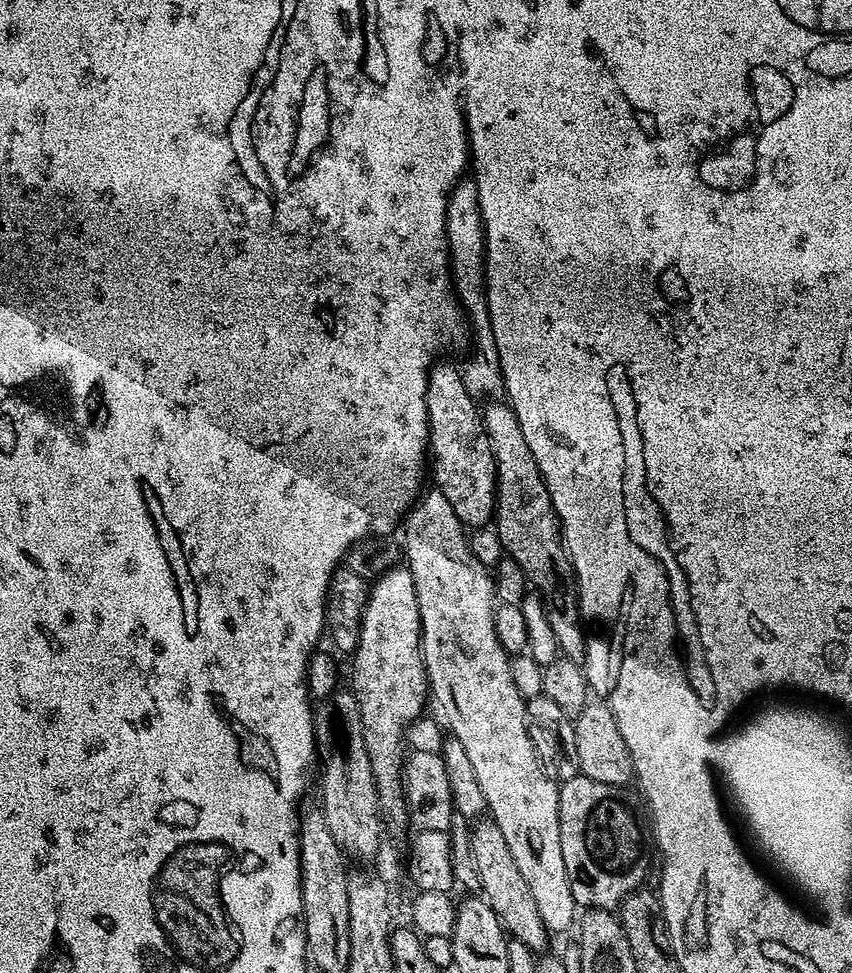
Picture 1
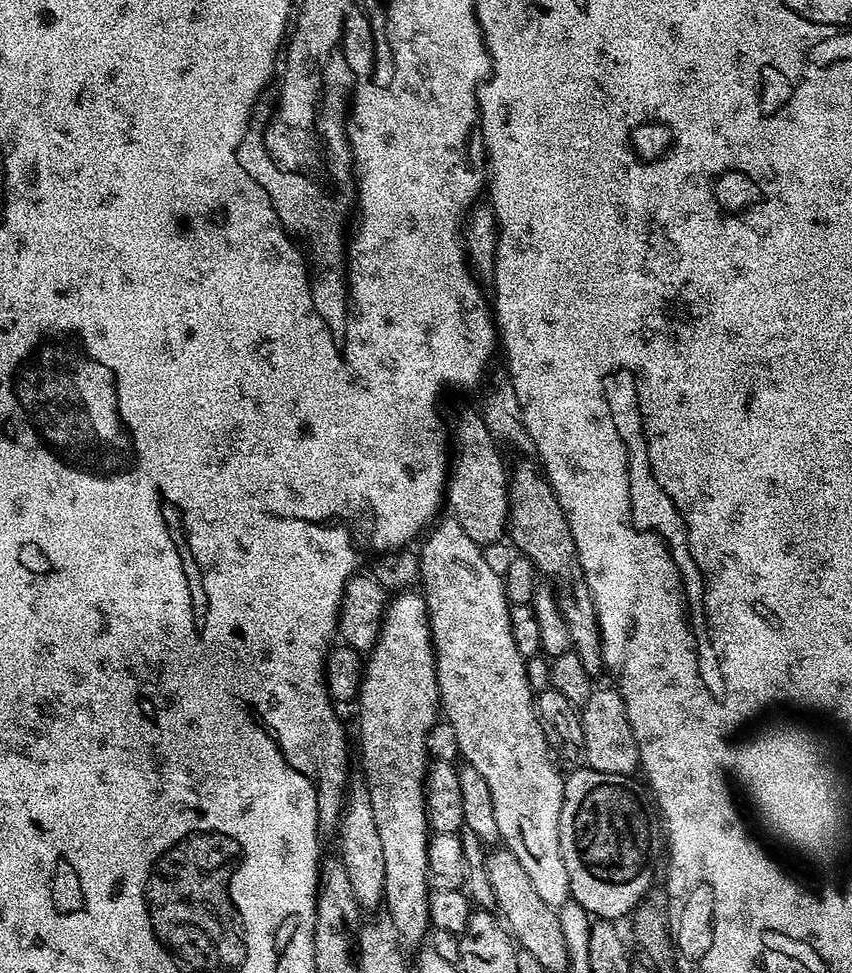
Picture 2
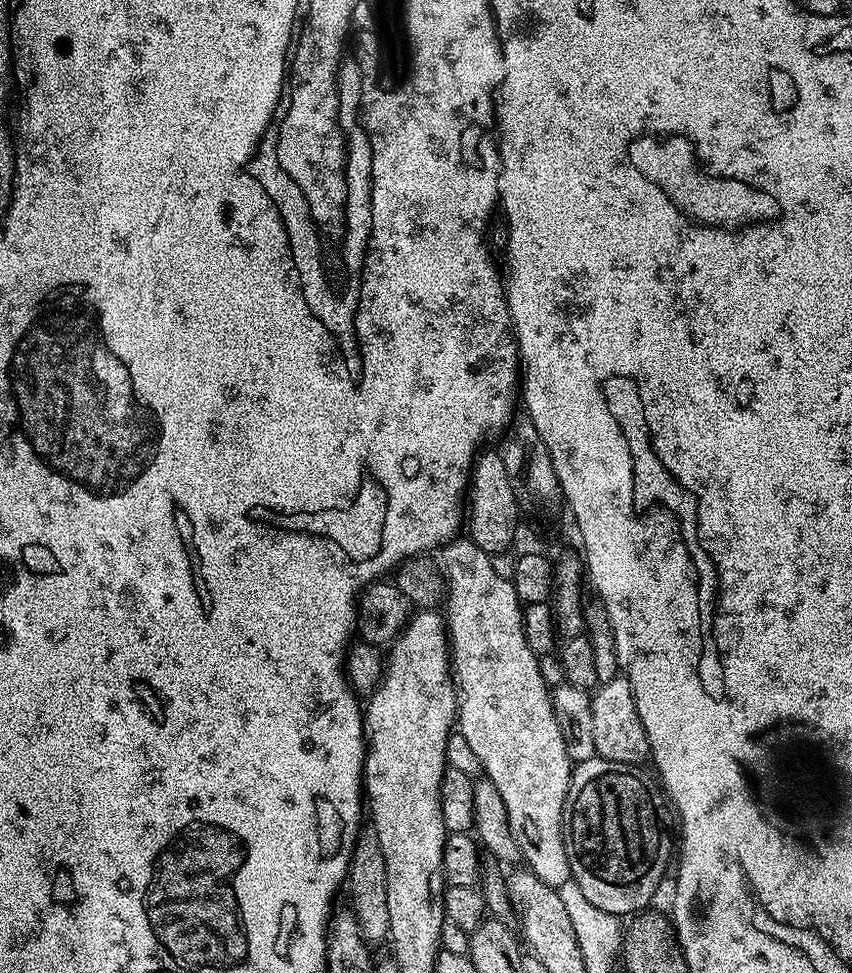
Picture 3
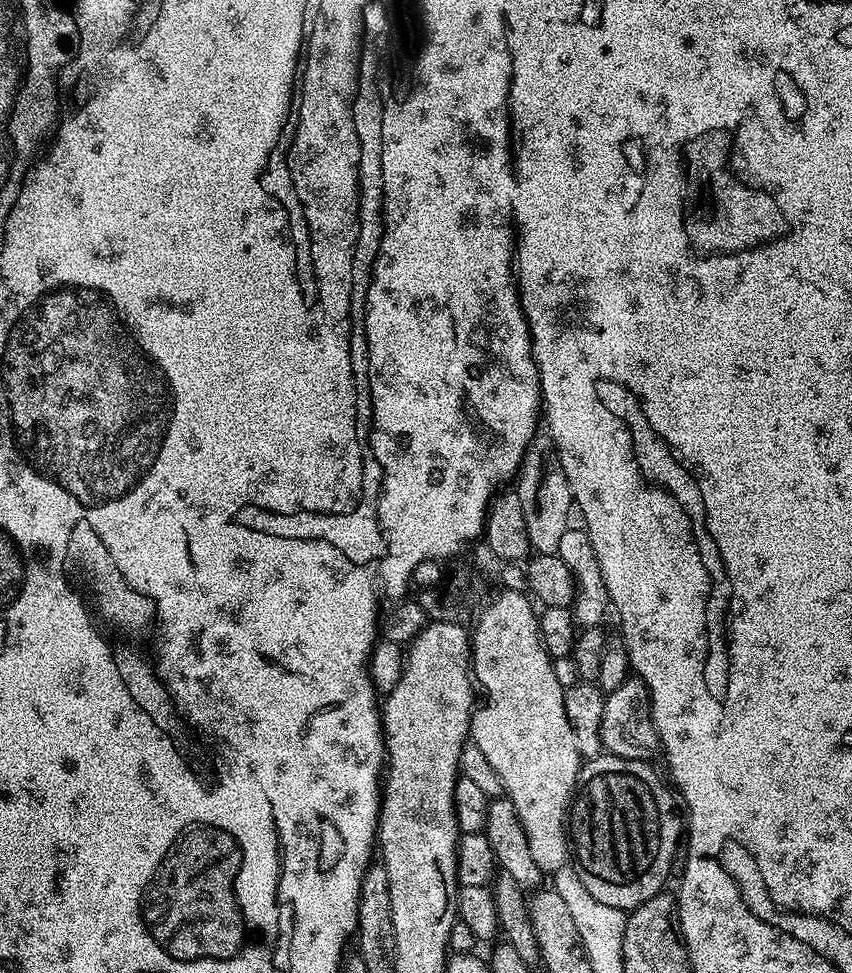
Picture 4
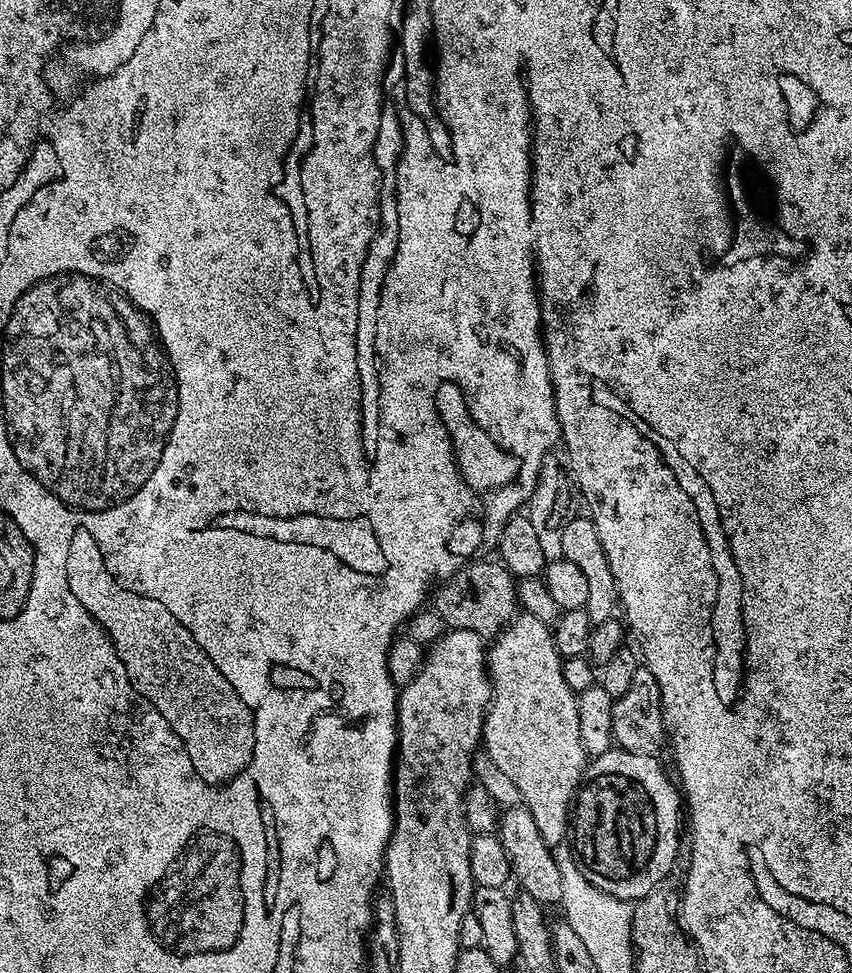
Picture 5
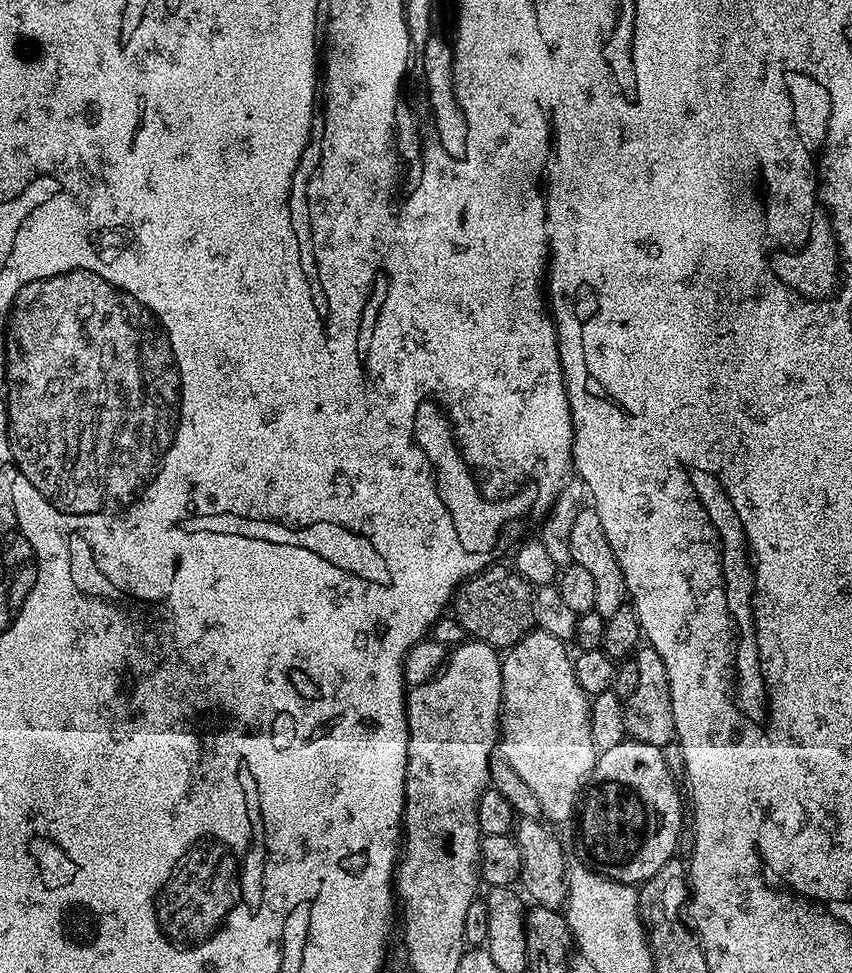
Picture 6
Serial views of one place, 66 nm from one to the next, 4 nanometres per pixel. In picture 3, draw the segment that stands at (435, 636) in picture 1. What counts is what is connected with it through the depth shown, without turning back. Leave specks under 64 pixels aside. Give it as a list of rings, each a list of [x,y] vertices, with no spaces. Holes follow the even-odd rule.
[[[457,538],[441,547],[438,552],[438,569],[446,585],[446,627],[448,630],[448,643],[450,645],[450,676],[454,681],[456,698],[458,701],[458,730],[466,738],[470,750],[478,758],[483,775],[498,786],[498,794],[502,794],[502,802],[506,804],[506,818],[510,830],[514,834],[514,842],[518,842],[518,850],[523,863],[529,872],[533,872],[542,882],[549,884],[551,888],[558,889],[569,880],[572,875],[570,862],[566,858],[566,846],[564,845],[564,803],[568,797],[568,787],[572,781],[572,760],[568,757],[566,742],[562,738],[562,730],[556,721],[556,715],[552,709],[552,697],[550,684],[542,671],[541,661],[526,646],[526,634],[524,633],[524,608],[520,602],[520,595],[514,590],[511,580],[500,578],[494,572],[491,565],[492,556],[485,553],[469,538]]]

